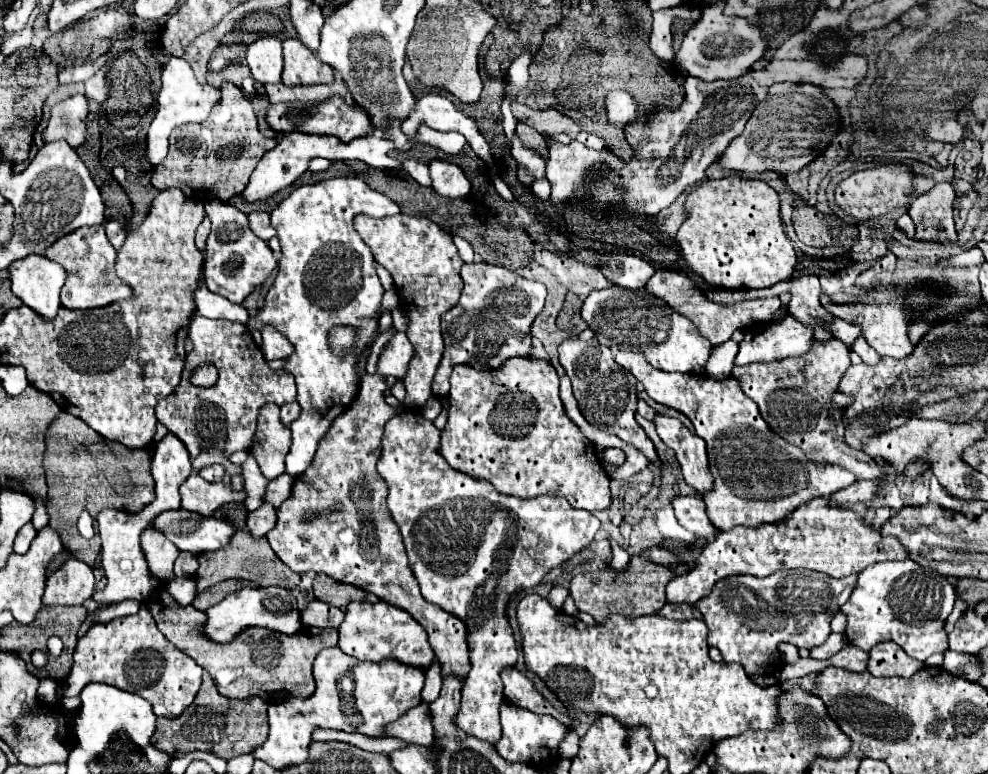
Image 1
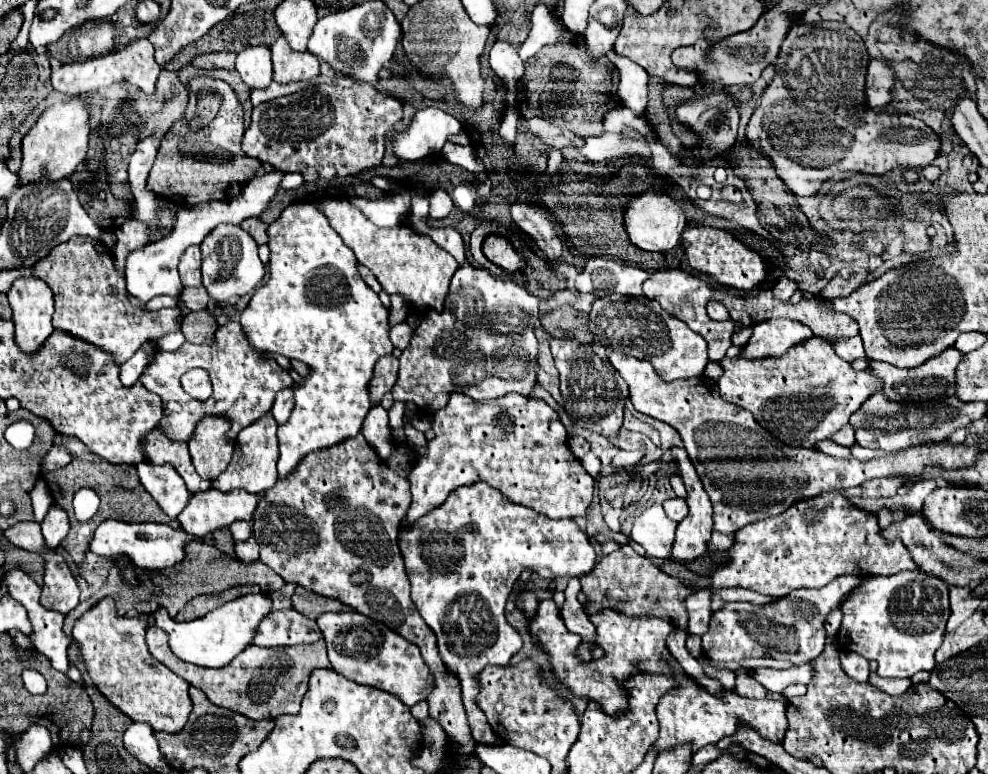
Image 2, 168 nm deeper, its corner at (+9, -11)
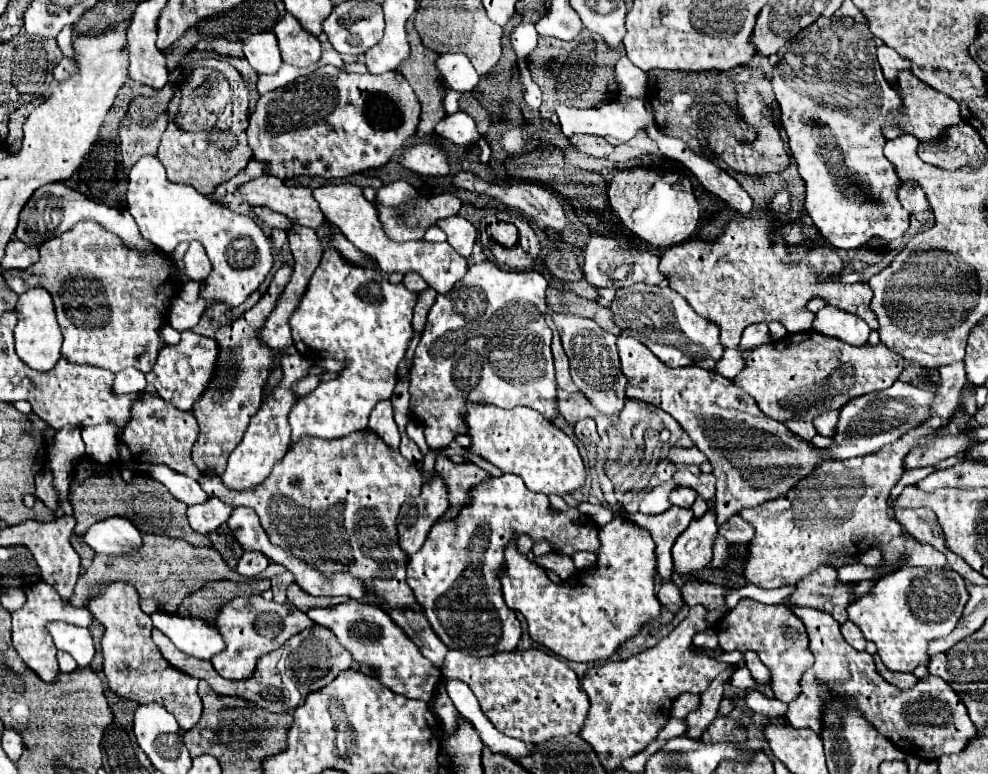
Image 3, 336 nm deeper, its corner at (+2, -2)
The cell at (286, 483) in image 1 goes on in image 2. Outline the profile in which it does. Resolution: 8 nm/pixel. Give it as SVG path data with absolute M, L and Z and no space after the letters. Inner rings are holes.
M209 489L209 491L203 491L203 493L193 493L189 503L185 505L185 509L179 513L177 521L181 523L181 529L185 529L189 535L195 535L195 537L203 537L219 527L229 527L233 521L237 519L245 519L245 521L253 521L253 513L259 505L263 495L253 495L253 493L247 493L243 489L233 489L229 493L221 493L217 489Z

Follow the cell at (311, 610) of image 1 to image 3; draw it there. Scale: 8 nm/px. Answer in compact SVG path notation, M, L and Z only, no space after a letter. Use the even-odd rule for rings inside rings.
M238 596L220 604L214 624L226 646L222 652L210 658L212 666L226 680L244 680L254 674L260 656L278 650L288 638L302 632L304 628L310 628L314 622L308 620L308 616L298 608L292 608L288 602L276 604L274 600L264 600L262 596Z

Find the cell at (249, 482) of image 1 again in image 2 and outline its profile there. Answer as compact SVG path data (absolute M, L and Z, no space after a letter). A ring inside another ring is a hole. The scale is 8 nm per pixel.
M233 523L229 529L231 529L235 541L245 541L251 535L251 525L249 523Z

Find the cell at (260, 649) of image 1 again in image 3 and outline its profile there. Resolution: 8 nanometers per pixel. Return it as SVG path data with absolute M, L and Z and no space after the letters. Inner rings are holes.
M310 626L304 632L292 636L282 648L278 648L276 652L270 652L268 656L260 658L260 664L256 668L256 676L252 676L252 680L224 680L220 674L216 674L216 670L212 668L210 662L206 660L198 660L192 658L188 654L184 654L182 650L178 650L168 636L164 636L160 630L152 630L152 640L158 646L158 650L162 652L162 656L180 672L186 672L188 676L206 680L216 692L224 694L224 696L238 696L244 698L252 704L258 704L260 708L268 710L268 712L294 712L298 706L304 704L306 696L328 686L342 670L350 670L354 666L352 654L336 640L336 636L332 632L328 632L328 628L324 626Z

